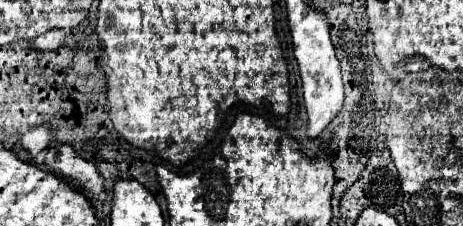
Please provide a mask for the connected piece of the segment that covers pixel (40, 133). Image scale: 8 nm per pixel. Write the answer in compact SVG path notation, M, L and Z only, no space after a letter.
M38 126L38 128L32 128L30 132L26 132L20 142L22 142L22 148L30 154L30 156L36 156L38 152L42 152L44 148L48 148L48 144L52 142L52 134L46 126Z

